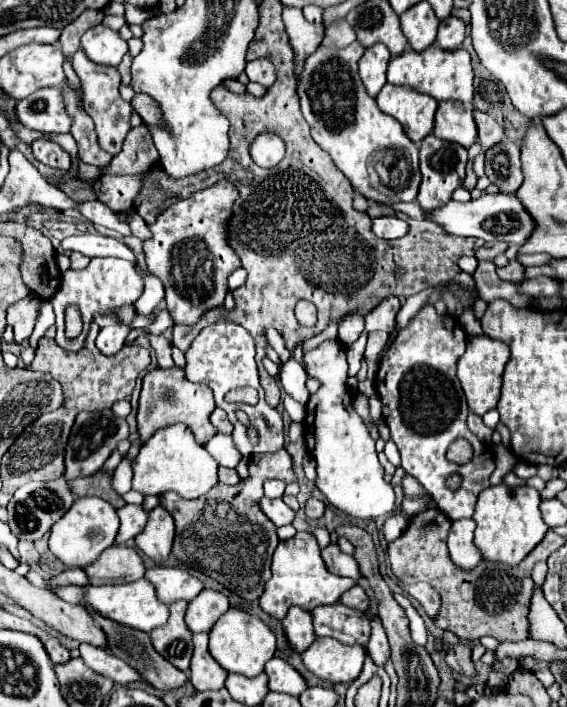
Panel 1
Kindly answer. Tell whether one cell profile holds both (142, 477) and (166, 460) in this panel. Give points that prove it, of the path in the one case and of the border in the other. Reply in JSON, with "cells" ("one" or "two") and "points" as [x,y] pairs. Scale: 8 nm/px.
{"cells":"one","points":[[157,478]]}

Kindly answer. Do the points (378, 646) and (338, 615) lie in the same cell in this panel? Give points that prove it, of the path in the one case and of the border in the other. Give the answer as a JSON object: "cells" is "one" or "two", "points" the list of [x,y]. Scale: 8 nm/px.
{"cells":"two","points":[[366,647],[366,645],[368,644],[368,635],[371,633],[370,620],[366,615],[367,612]]}

